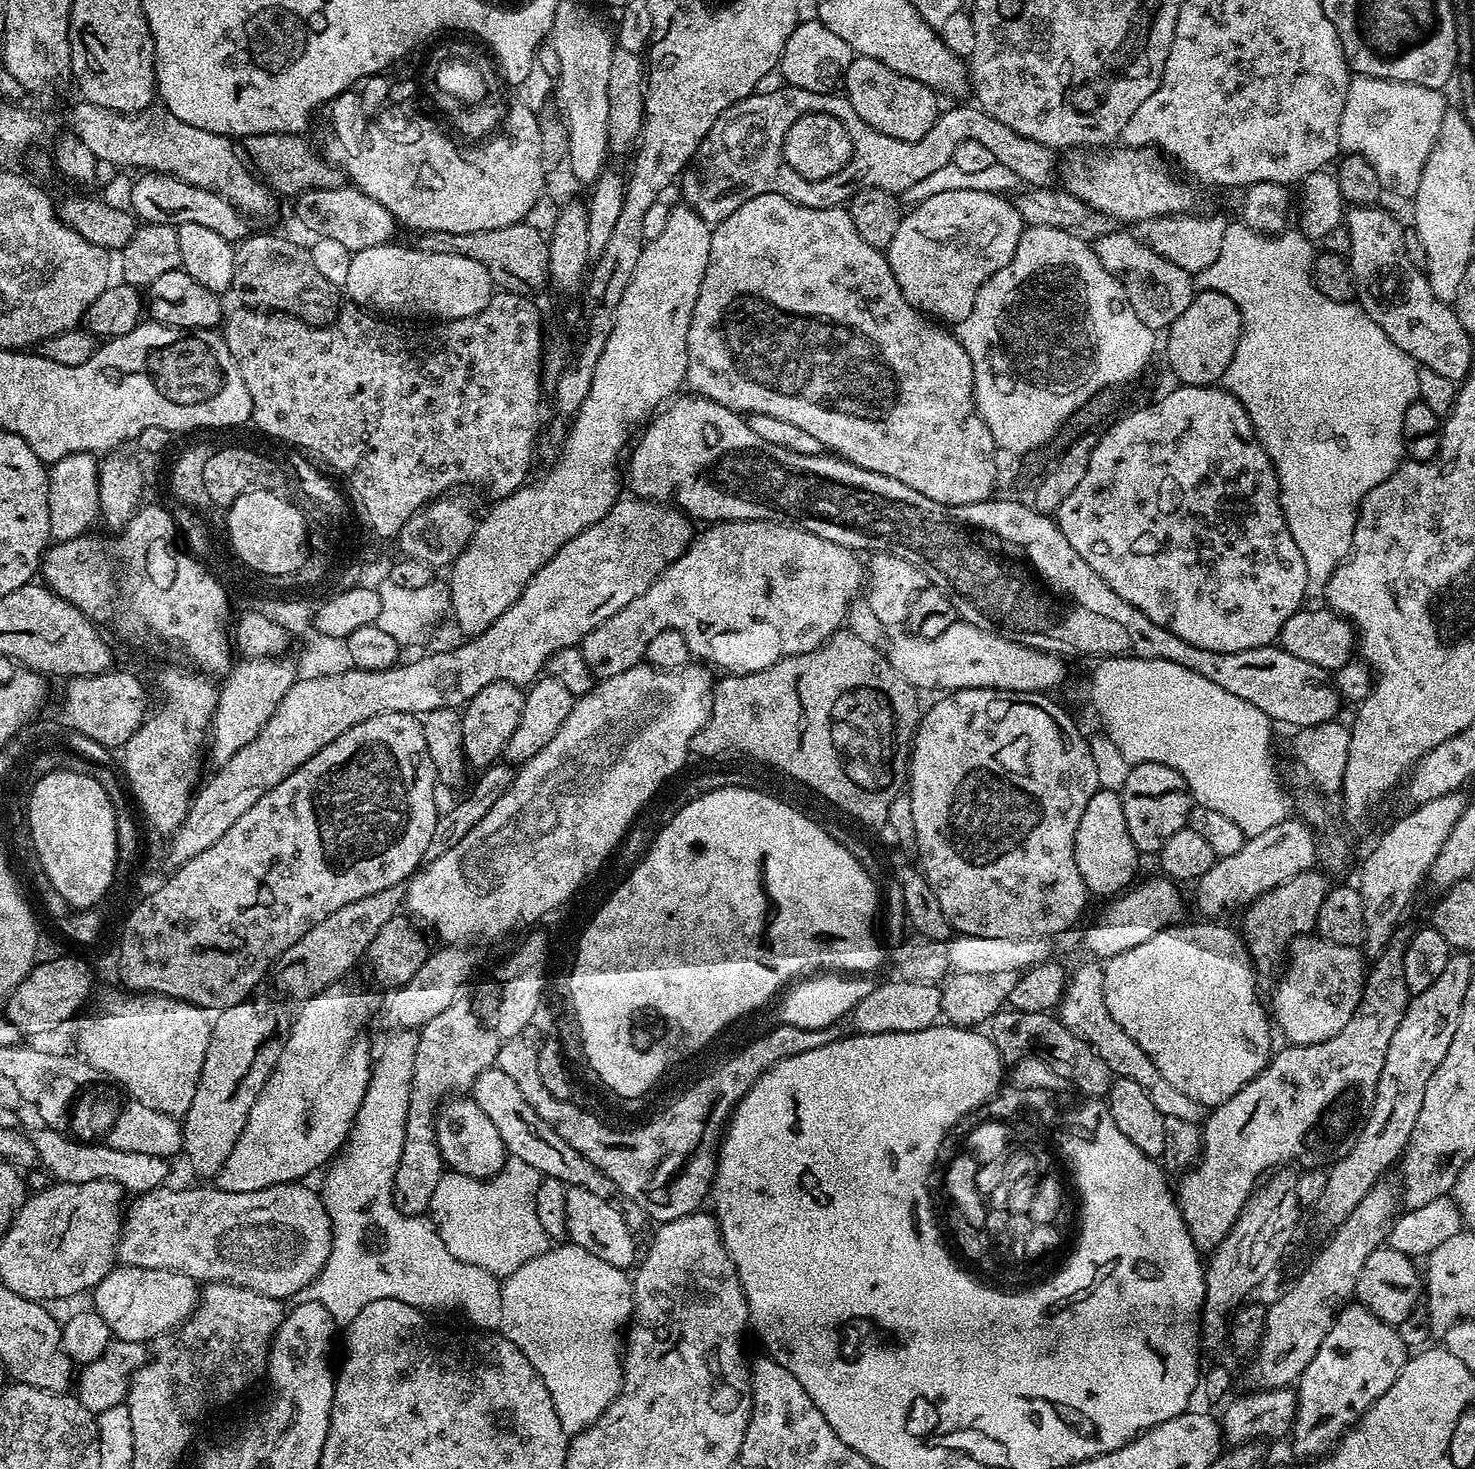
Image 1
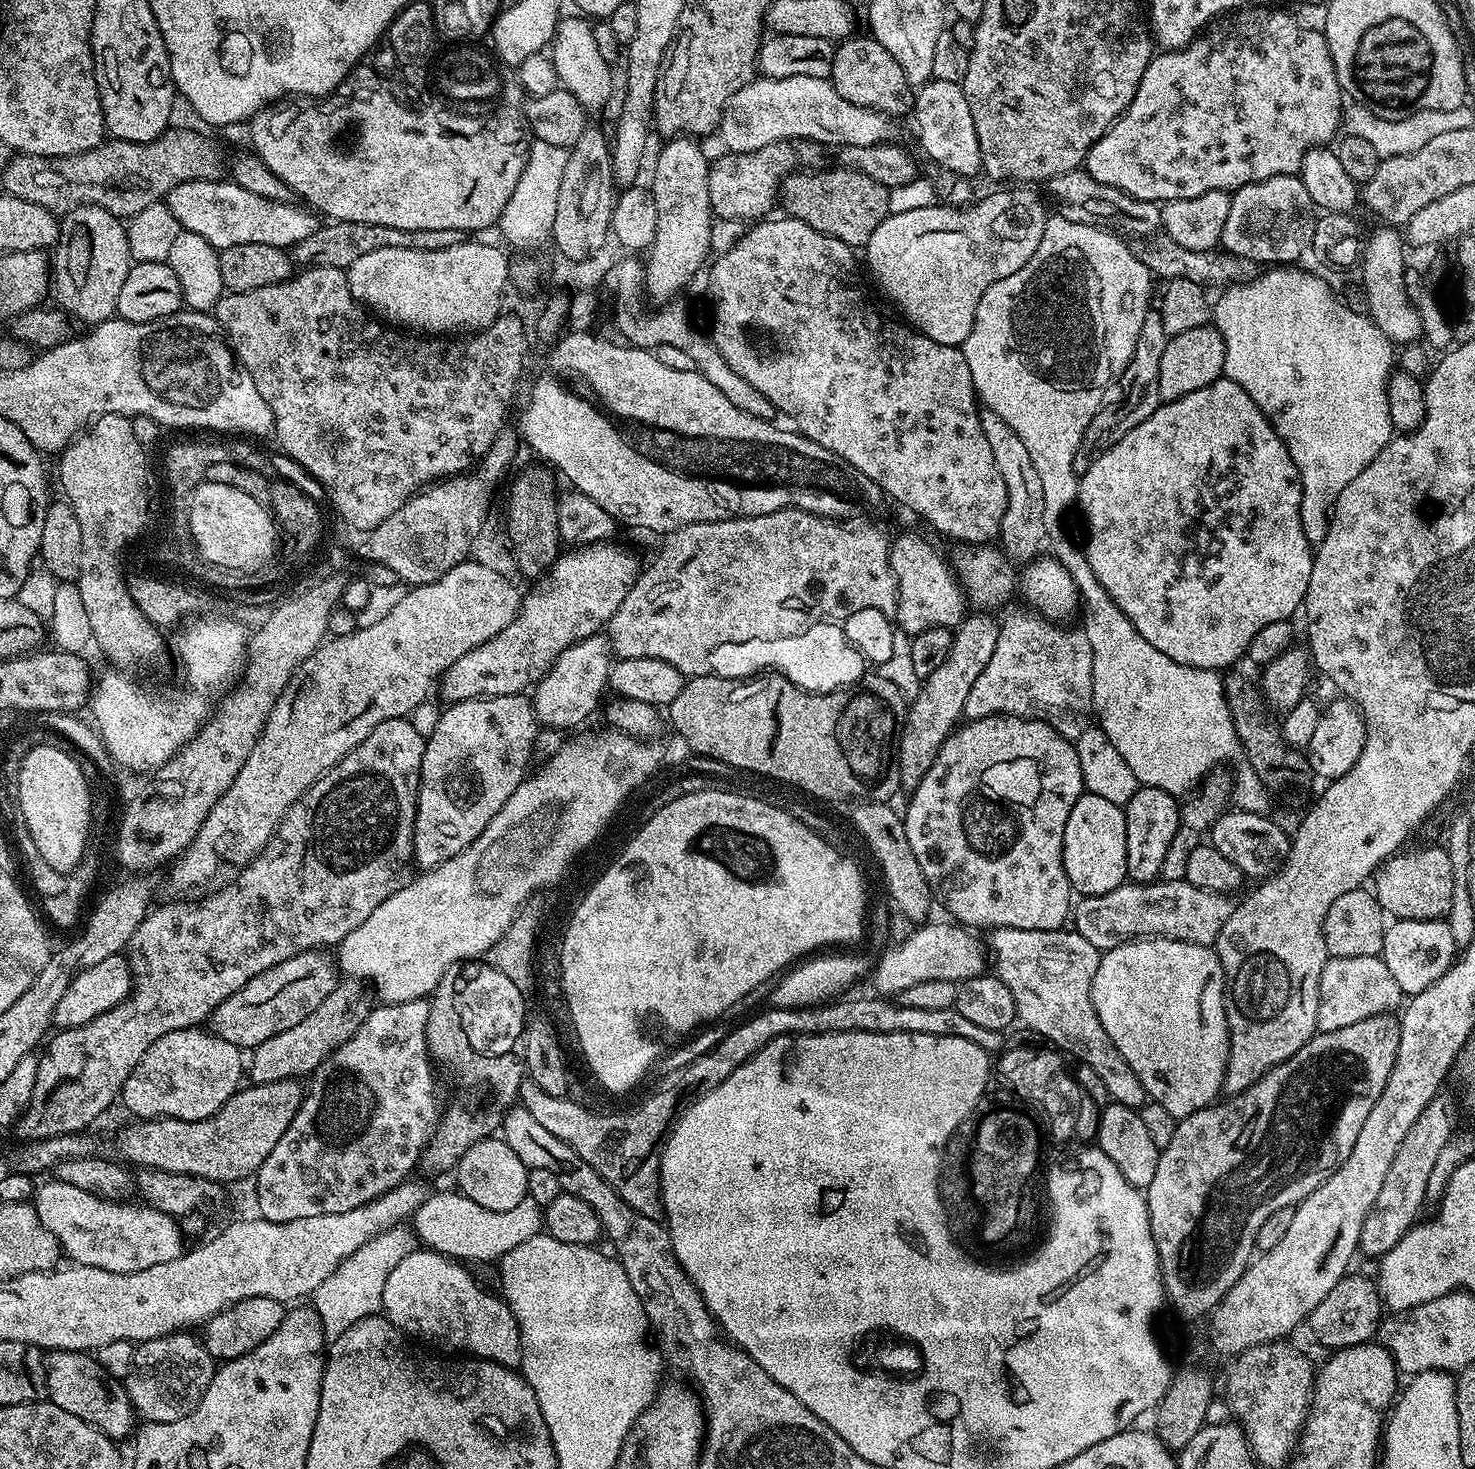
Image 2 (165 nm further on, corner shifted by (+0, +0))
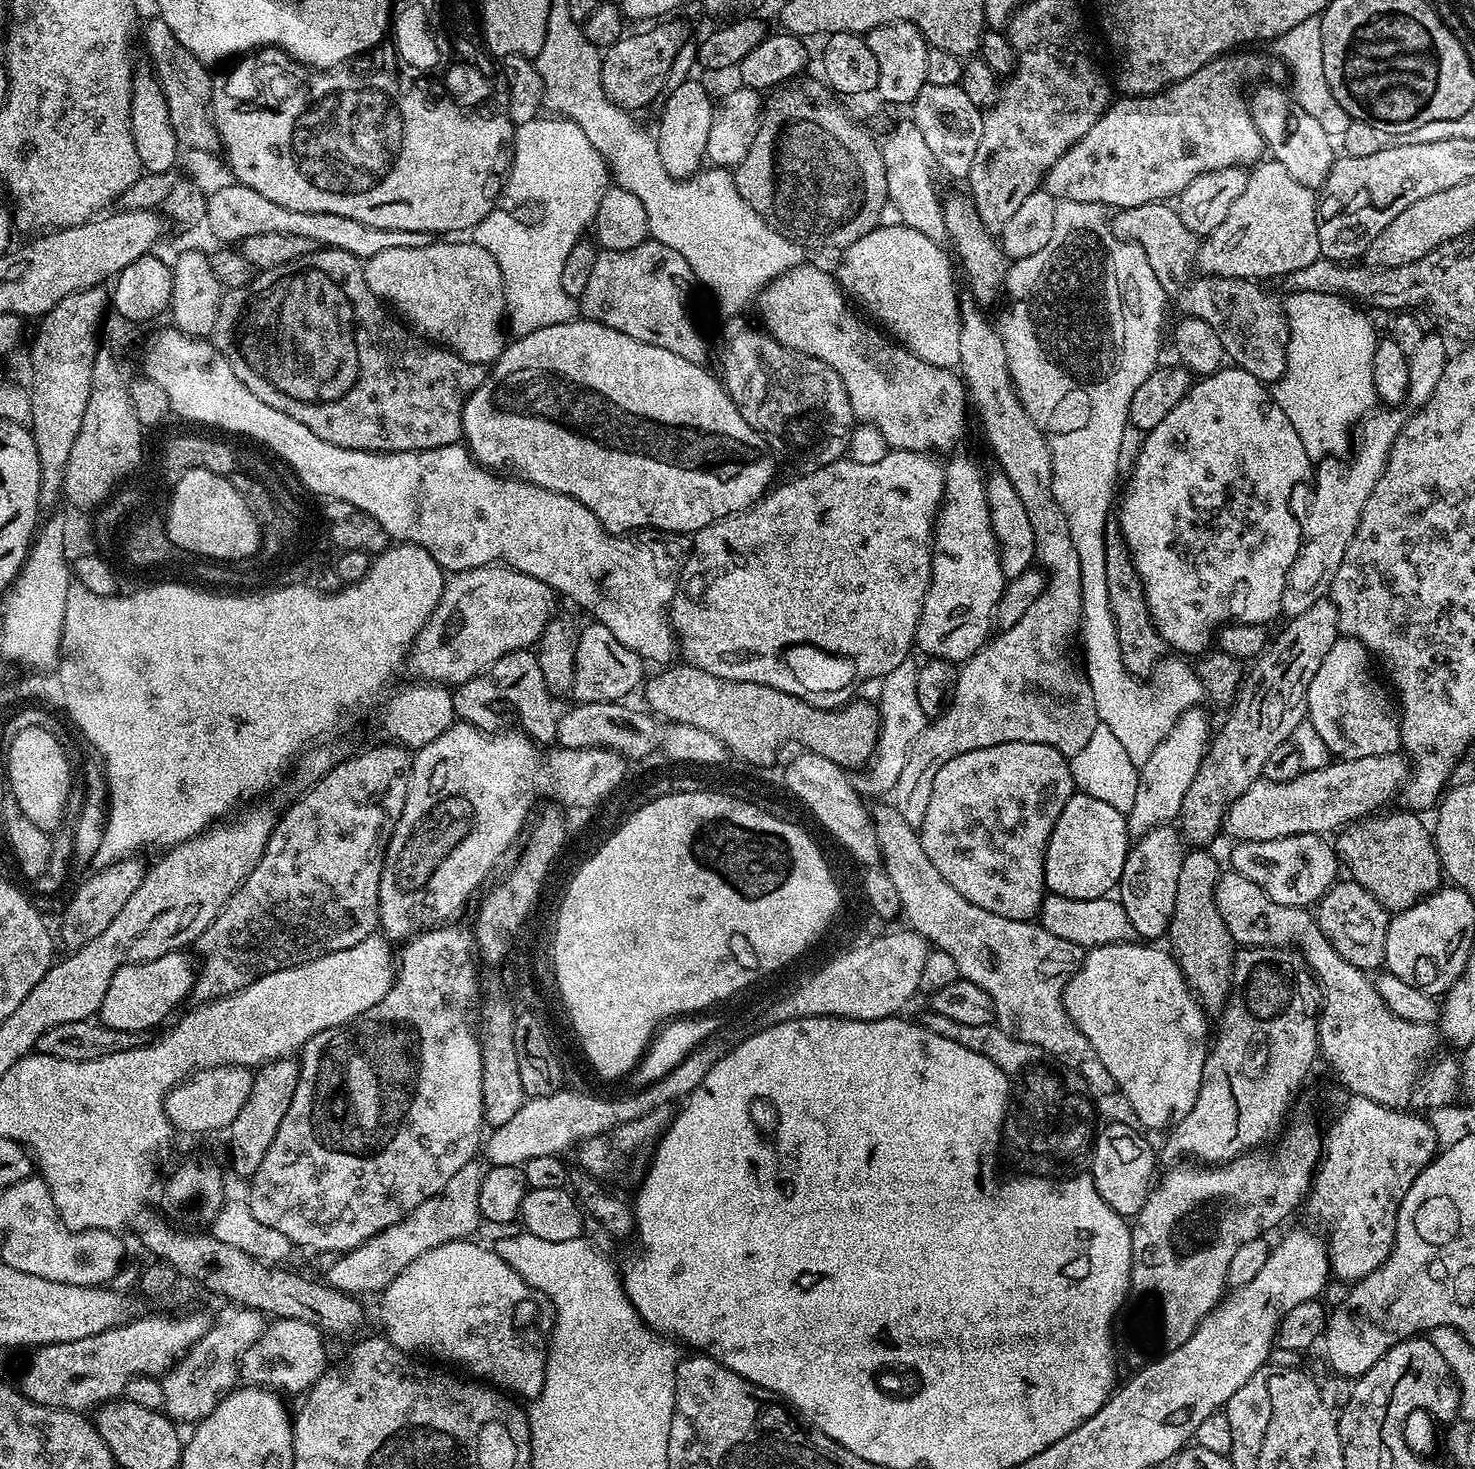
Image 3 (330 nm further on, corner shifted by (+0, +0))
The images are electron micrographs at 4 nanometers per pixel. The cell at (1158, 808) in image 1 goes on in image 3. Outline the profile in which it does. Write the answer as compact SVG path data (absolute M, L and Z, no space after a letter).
M1159 824L1146 834L1135 837L1129 847L1126 866L1122 866L1122 878L1118 885L1118 899L1126 910L1126 918L1130 918L1133 933L1141 941L1156 942L1165 935L1174 914L1174 894L1178 894L1178 874L1182 871L1182 862L1186 855L1186 844L1181 833L1172 824Z

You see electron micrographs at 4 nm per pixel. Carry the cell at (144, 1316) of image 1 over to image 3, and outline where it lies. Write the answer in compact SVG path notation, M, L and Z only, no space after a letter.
M298 1318L273 1319L255 1342L240 1356L238 1376L245 1385L266 1388L277 1394L307 1393L329 1367L330 1359L324 1353L325 1333L310 1322Z

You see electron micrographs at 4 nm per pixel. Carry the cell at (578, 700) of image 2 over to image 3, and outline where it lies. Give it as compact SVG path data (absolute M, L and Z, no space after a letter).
M588 622L580 628L578 638L578 654L576 655L576 669L572 683L571 699L579 703L610 703L623 701L632 691L641 687L645 679L645 661L640 659L634 650L628 650L606 630L606 626L595 622Z

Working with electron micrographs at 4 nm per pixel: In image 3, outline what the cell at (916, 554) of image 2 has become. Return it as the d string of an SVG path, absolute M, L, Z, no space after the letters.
M955 456L944 464L944 499L936 514L932 534L932 577L918 618L914 644L925 652L925 657L963 662L988 643L1006 577L1000 565L1000 545L996 543L990 522L986 471L972 456Z

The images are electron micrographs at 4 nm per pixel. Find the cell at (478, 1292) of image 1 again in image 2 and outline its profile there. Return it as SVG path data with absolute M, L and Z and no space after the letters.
M397 1226L385 1232L379 1232L373 1240L366 1242L366 1246L354 1250L354 1254L350 1254L348 1260L340 1263L338 1270L334 1270L334 1274L330 1274L330 1278L326 1278L326 1282L322 1282L322 1286L318 1286L318 1290L313 1292L310 1297L324 1327L325 1341L336 1340L342 1334L346 1334L346 1330L350 1330L350 1326L354 1326L354 1322L367 1316L375 1316L383 1309L386 1278L390 1278L390 1270L394 1270L394 1266L398 1266L398 1262L402 1262L402 1258L406 1258L406 1254L417 1251L417 1248L418 1241L411 1227Z

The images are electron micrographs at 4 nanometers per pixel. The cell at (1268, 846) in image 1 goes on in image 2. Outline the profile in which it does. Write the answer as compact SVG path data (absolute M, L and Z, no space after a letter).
M1161 879L1150 884L1125 882L1110 890L1110 894L1077 899L1070 920L1075 932L1082 934L1090 946L1101 950L1153 936L1212 946L1222 926L1226 926L1226 918L1230 918L1233 907L1231 895L1202 890L1186 879Z

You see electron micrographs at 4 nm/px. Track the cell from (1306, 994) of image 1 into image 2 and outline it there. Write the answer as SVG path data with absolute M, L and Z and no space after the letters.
M1380 956L1329 957L1319 980L1318 1030L1333 1032L1383 1012L1392 1014L1401 1004L1398 982L1394 982L1394 974L1386 970L1386 962Z

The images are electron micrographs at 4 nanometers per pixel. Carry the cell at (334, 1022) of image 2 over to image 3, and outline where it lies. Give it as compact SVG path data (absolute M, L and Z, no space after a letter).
M296 1058L271 1060L255 1069L250 1098L246 1098L242 1110L238 1110L238 1118L234 1118L230 1129L232 1168L238 1175L250 1178L258 1170L258 1166L262 1166L262 1158L266 1158L266 1150L270 1150L270 1142L274 1142L274 1134L278 1134L282 1118L286 1118L286 1110L290 1110L299 1073L300 1061Z

